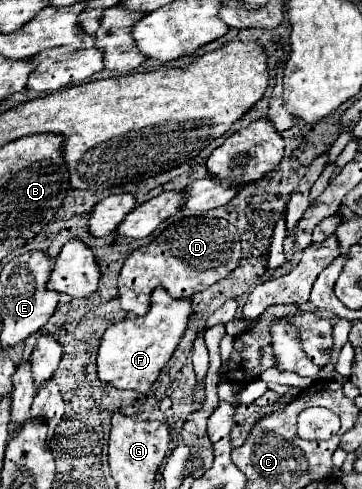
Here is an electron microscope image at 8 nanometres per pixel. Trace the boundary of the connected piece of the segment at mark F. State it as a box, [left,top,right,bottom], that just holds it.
[98,287,192,393]

